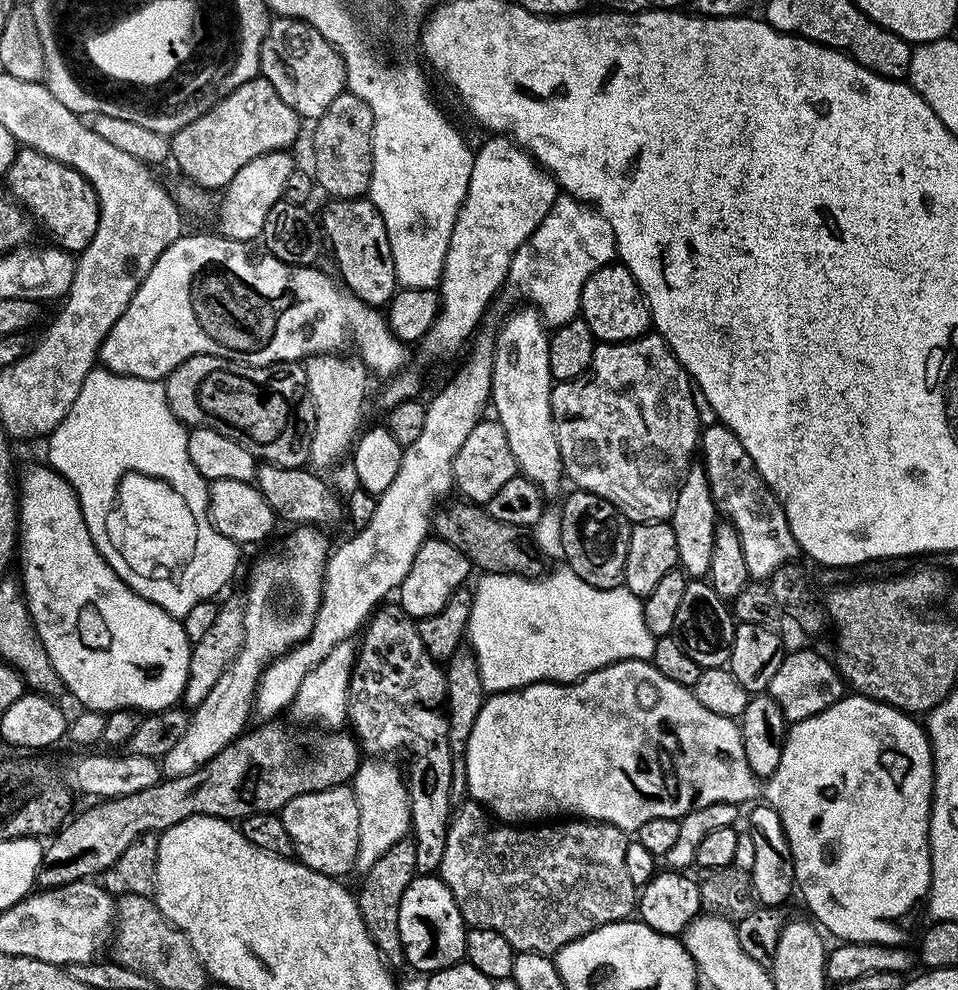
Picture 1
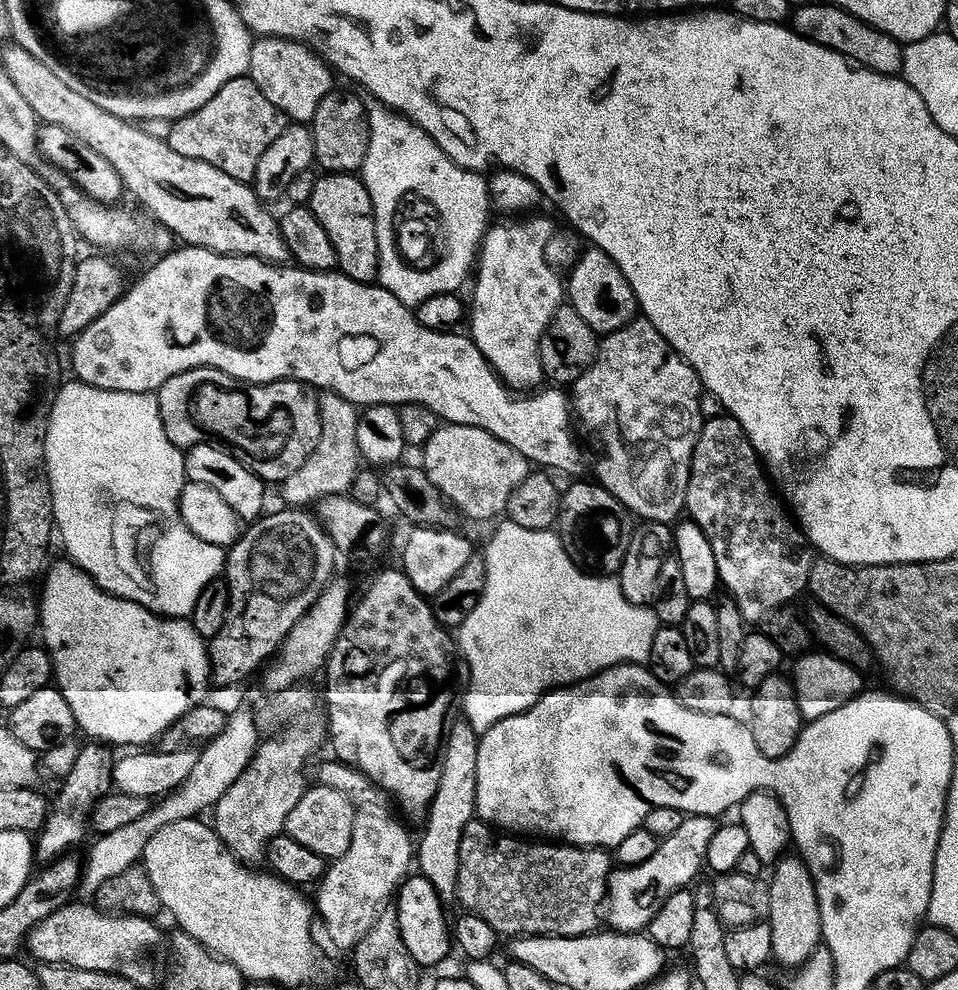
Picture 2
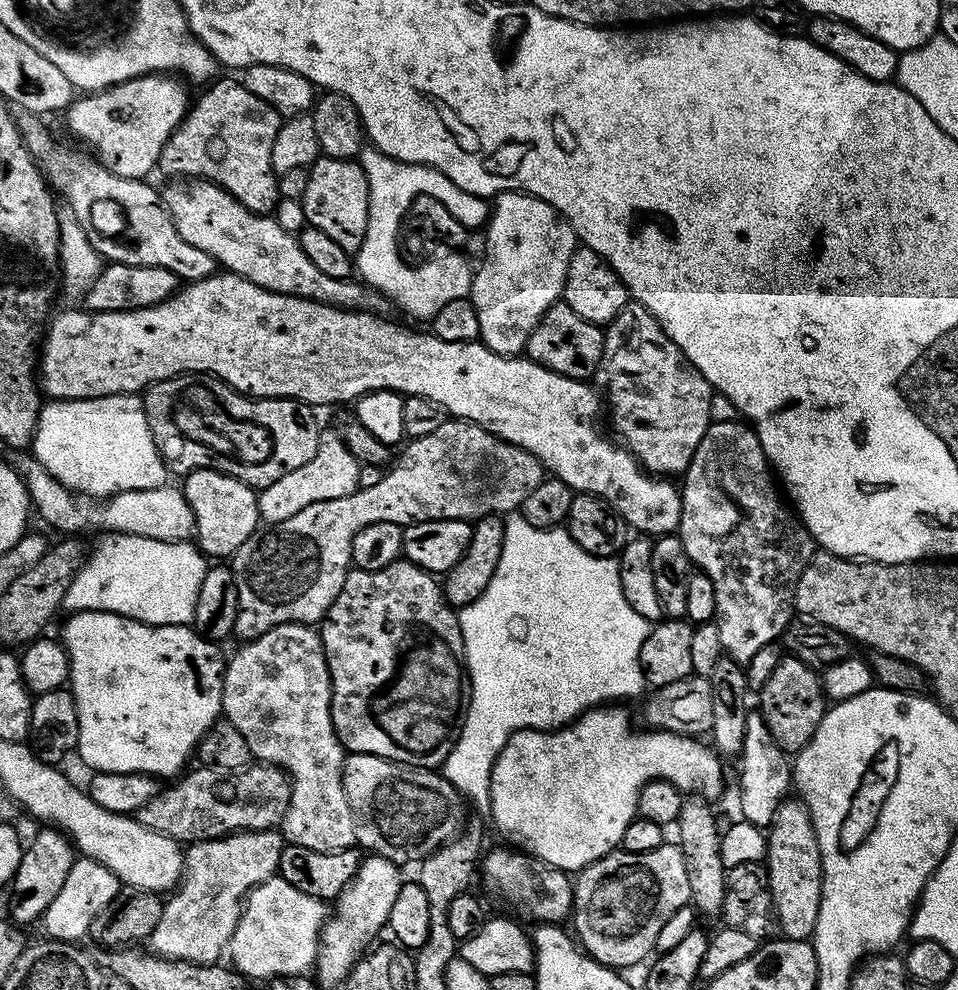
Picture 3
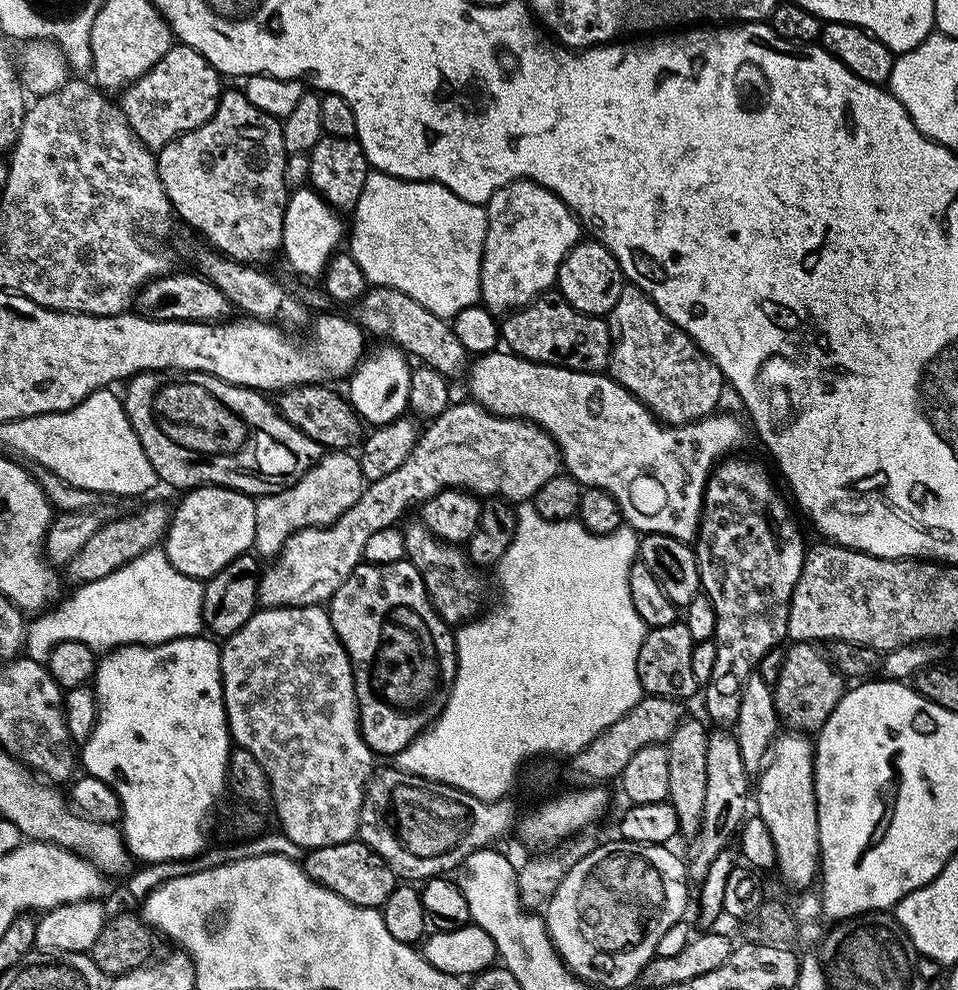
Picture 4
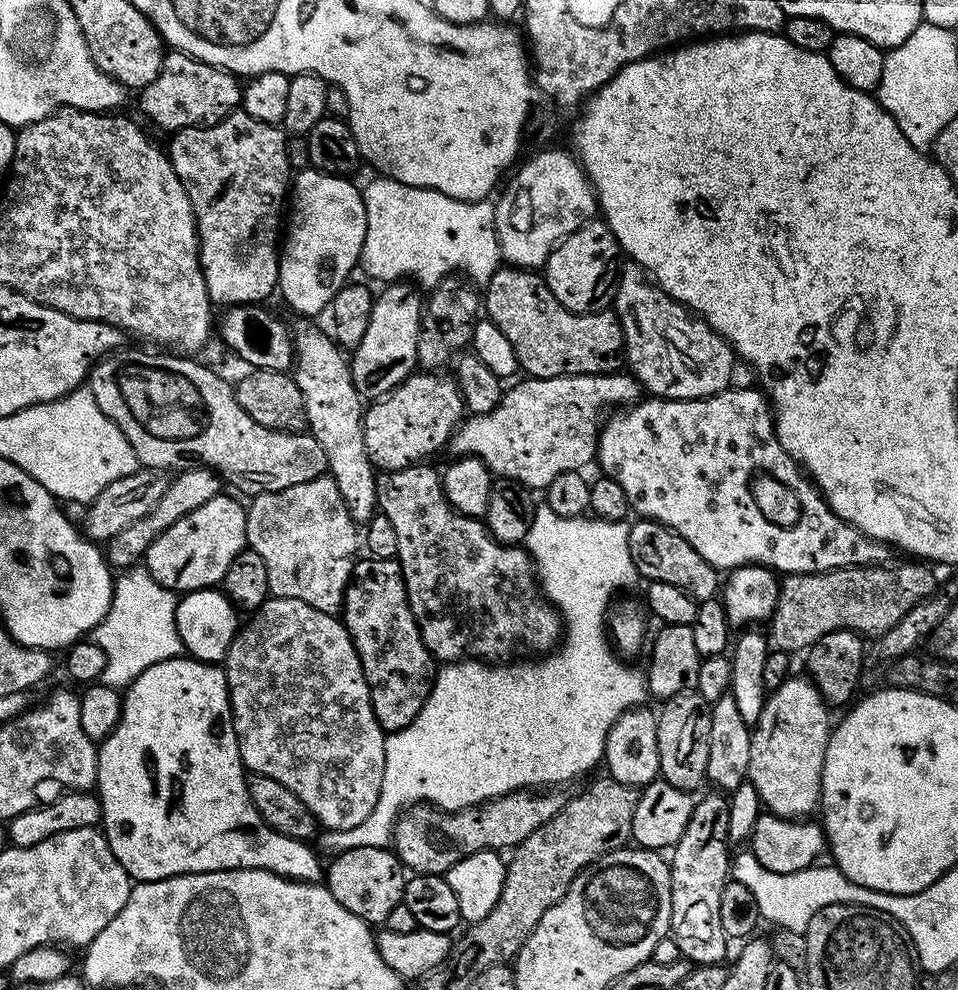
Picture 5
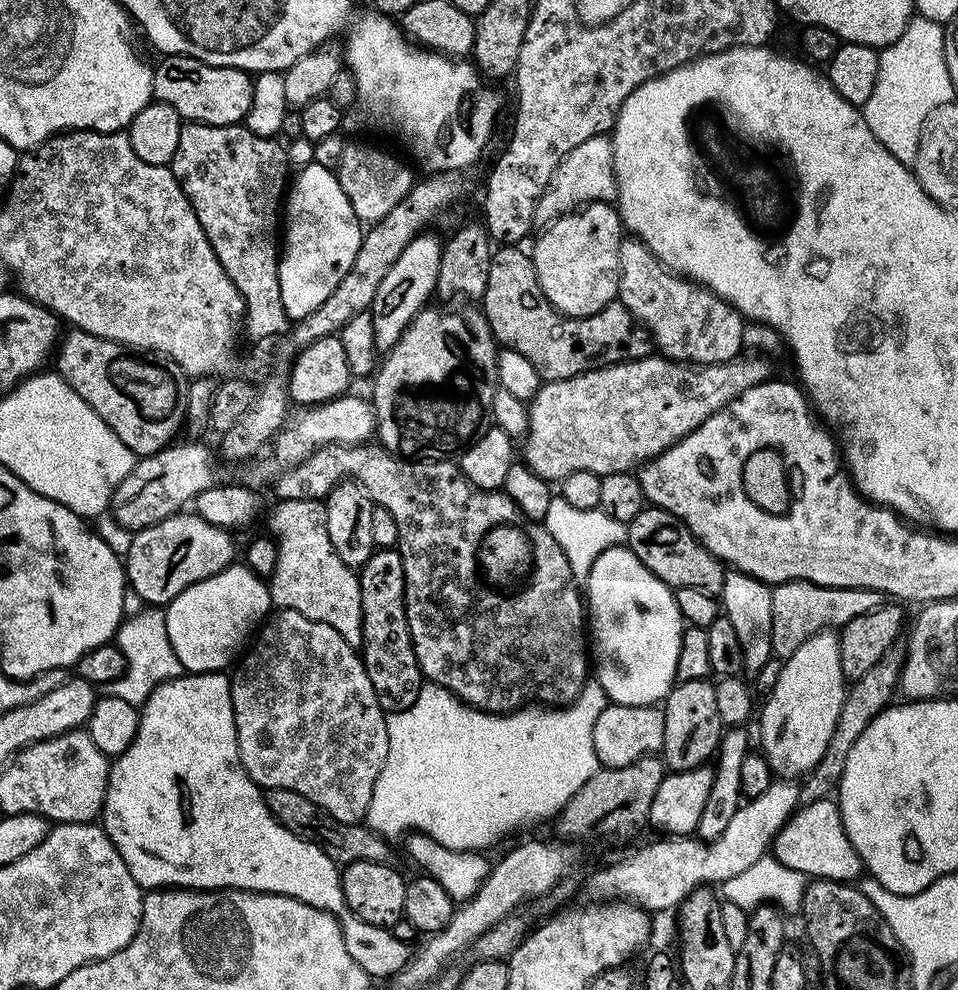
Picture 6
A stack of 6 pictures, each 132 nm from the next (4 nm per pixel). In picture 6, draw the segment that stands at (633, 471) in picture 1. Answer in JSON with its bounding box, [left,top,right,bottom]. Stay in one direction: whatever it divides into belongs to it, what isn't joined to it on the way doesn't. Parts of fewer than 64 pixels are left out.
[616,238,746,364]

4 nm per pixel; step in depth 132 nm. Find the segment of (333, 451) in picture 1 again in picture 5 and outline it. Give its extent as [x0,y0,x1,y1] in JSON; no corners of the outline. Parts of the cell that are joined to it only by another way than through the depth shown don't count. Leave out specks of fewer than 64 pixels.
[246,474,358,614]

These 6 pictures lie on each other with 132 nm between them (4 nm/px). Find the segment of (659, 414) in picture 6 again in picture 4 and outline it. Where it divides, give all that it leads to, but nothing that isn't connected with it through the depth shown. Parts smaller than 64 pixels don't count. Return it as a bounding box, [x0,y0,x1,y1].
[258,402,562,608]

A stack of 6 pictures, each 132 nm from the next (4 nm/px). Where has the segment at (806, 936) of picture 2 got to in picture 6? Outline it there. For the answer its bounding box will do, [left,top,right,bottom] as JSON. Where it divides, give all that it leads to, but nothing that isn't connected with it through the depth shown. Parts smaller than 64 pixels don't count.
[758,631,845,778]

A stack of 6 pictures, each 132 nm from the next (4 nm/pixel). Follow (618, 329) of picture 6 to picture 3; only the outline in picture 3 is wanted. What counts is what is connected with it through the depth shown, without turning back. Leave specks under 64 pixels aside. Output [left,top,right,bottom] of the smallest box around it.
[526,302,605,382]

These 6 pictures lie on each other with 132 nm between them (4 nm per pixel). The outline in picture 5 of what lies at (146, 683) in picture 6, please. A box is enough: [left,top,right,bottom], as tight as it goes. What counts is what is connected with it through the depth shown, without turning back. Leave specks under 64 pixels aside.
[94,566,184,689]

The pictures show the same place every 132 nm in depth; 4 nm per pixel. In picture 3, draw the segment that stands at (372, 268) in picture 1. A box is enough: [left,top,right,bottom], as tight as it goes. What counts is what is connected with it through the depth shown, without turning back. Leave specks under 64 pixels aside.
[300,155,370,254]

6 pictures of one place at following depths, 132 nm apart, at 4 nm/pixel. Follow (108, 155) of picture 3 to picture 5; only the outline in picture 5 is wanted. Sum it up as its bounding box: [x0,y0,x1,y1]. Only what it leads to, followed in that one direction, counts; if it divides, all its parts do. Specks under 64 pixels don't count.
[138,51,242,133]

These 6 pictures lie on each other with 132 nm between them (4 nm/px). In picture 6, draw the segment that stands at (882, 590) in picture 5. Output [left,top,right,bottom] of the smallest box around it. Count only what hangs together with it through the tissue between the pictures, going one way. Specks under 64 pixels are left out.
[770,580,881,658]

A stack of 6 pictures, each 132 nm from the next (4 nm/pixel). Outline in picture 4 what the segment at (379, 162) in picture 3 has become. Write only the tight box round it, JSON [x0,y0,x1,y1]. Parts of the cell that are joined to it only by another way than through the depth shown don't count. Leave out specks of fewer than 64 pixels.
[350,171,488,318]

